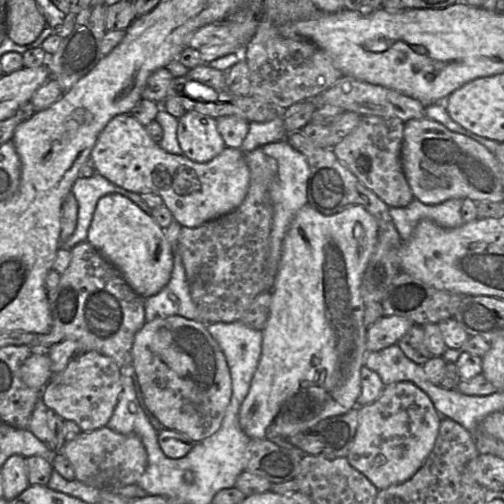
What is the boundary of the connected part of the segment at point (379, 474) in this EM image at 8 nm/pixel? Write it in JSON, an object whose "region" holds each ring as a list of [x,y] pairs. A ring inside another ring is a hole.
{"region":[[[412,382],[385,386],[374,402],[359,408],[357,431],[346,458],[378,490],[402,483],[411,478],[430,455],[442,418],[429,396]]]}

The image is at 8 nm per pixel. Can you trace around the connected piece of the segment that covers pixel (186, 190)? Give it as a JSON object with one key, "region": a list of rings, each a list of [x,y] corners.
{"region":[[[131,114],[116,115],[108,122],[97,138],[90,159],[96,173],[111,183],[137,194],[148,192],[158,194],[171,212],[174,221],[187,228],[198,227],[237,209],[244,201],[250,184],[250,169],[241,149],[225,147],[211,161],[197,163],[183,154],[175,155],[166,152],[150,138],[145,127]]]}

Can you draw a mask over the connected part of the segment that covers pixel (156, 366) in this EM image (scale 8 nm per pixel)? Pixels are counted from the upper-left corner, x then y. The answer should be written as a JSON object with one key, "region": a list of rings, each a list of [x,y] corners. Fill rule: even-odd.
{"region":[[[174,315],[147,322],[135,334],[132,363],[145,405],[165,429],[190,437],[195,443],[219,430],[232,394],[232,382],[226,358],[207,330],[207,324]]]}

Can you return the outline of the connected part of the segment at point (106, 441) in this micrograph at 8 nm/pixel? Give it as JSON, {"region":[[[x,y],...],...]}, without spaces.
{"region":[[[107,426],[81,432],[66,442],[60,450],[72,464],[75,478],[97,489],[121,488],[137,484],[147,467],[147,452],[141,439],[135,434],[121,434]]]}

